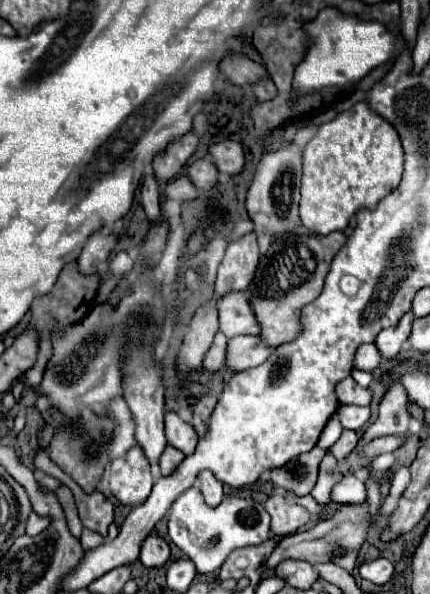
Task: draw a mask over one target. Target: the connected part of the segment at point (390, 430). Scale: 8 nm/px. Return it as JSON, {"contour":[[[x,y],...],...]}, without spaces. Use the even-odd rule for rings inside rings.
{"contour":[[[398,382],[390,384],[384,398],[380,400],[380,412],[378,412],[376,422],[370,424],[370,428],[364,432],[360,442],[366,442],[366,438],[408,432],[408,426],[412,420],[408,414],[408,402],[410,400],[406,398],[406,390],[402,390]]]}

